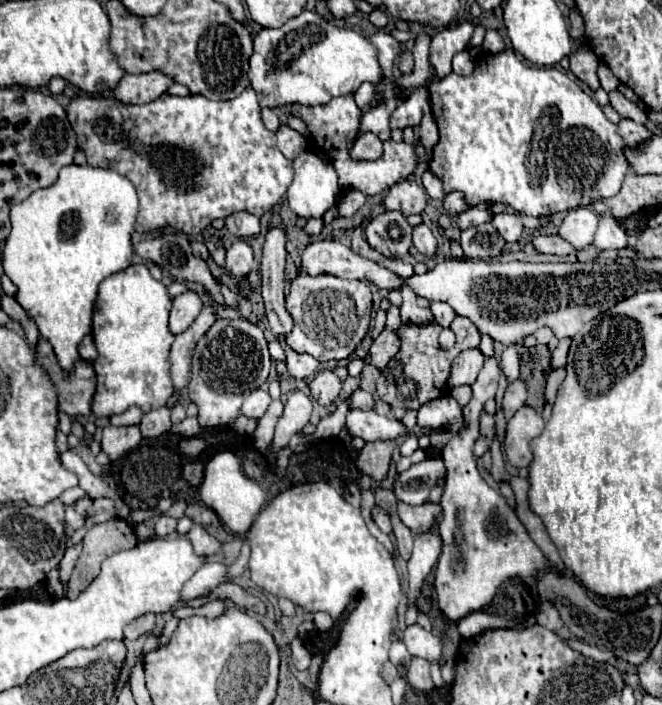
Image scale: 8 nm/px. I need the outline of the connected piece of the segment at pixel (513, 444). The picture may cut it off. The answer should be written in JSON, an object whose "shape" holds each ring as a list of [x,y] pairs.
{"shape":[[[522,406],[508,420],[504,448],[506,448],[506,456],[512,466],[524,468],[530,464],[532,452],[528,448],[528,442],[534,436],[538,436],[542,430],[544,430],[544,420],[532,406]]]}

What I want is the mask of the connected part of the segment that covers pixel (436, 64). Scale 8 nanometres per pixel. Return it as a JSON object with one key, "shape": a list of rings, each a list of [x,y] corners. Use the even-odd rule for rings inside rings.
{"shape":[[[462,22],[454,30],[442,30],[432,38],[430,44],[430,64],[432,72],[436,72],[436,80],[442,80],[452,72],[454,54],[462,52],[474,32],[472,22]]]}

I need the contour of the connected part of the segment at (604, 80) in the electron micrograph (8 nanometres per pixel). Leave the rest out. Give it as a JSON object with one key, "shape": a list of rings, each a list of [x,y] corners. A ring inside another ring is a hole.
{"shape":[[[600,64],[600,68],[598,68],[598,78],[600,78],[600,86],[602,86],[606,92],[616,90],[618,84],[620,84],[620,80],[610,72],[610,68],[608,68],[606,64]]]}

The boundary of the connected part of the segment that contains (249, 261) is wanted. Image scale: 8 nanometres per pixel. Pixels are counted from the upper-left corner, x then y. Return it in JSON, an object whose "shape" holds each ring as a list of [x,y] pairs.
{"shape":[[[234,242],[228,252],[226,252],[226,272],[236,278],[242,280],[252,272],[254,266],[254,256],[252,256],[252,248],[246,242]]]}

